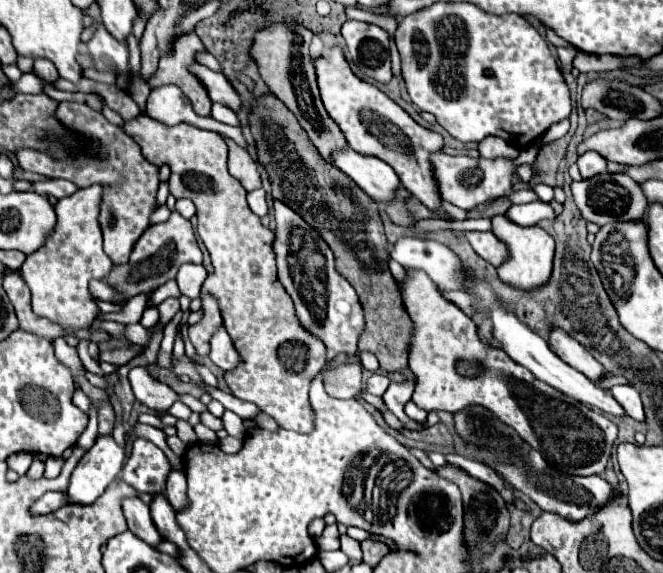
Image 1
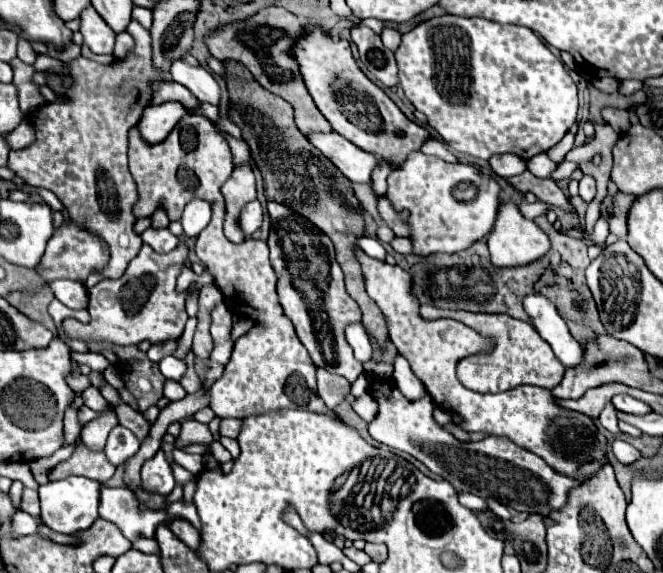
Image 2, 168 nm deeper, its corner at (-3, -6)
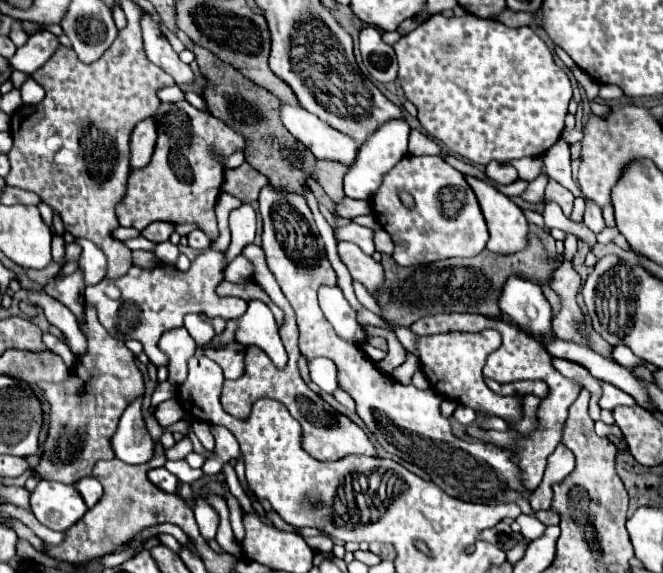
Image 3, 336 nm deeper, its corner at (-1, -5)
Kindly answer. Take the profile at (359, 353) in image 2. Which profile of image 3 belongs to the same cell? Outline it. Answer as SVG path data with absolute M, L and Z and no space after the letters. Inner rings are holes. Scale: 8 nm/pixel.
M320 286L318 302L320 302L320 308L322 308L326 320L334 326L334 330L342 338L346 338L354 344L366 342L362 326L356 322L356 314L350 308L350 304L346 302L346 298L338 286Z

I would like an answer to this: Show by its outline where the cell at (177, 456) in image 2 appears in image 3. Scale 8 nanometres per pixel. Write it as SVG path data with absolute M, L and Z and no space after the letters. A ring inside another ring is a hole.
M82 478L80 482L76 482L74 484L76 486L76 490L80 492L80 496L84 498L84 502L86 502L86 506L88 508L92 508L98 500L100 500L100 496L102 496L102 486L100 486L100 482L96 480L96 478Z

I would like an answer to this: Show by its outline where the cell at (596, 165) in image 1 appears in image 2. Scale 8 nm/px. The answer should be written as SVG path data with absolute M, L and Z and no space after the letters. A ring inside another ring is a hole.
M584 175L584 177L580 179L580 197L582 197L586 203L590 203L590 201L594 199L594 195L596 195L596 181L594 181L594 177Z

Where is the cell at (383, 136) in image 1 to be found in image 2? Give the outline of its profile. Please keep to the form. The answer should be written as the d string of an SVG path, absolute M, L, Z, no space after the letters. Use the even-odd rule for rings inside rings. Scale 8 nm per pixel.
M308 27L308 35L298 39L292 47L292 55L298 59L304 83L320 113L330 121L336 133L356 147L400 167L410 151L418 151L430 139L426 129L412 123L396 103L358 69L348 41L334 41L324 35L320 27Z

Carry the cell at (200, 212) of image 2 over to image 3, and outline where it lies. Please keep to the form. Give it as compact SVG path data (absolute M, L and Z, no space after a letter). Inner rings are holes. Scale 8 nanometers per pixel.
M194 230L194 232L188 234L188 244L194 250L206 250L206 248L210 248L212 242L210 242L210 238L202 230Z

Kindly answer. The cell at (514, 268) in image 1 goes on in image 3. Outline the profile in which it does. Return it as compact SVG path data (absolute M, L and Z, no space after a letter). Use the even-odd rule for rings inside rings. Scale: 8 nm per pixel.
M464 174L464 178L466 182L470 182L470 188L474 190L480 210L486 218L486 226L490 232L486 248L498 254L510 254L526 248L528 222L522 210L496 186L470 174Z

